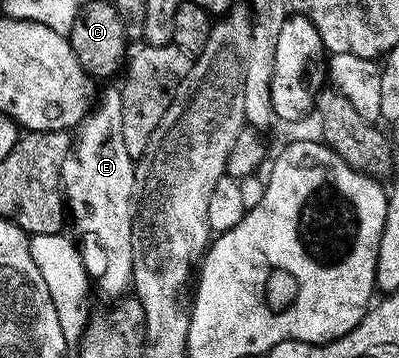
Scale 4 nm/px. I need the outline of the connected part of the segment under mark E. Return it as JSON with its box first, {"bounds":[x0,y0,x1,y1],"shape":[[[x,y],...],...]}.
{"bounds":[60,89,135,301],"shape":[[[105,89],[103,104],[98,104],[80,121],[74,133],[73,154],[61,166],[60,182],[65,212],[70,223],[71,220],[75,223],[74,235],[88,281],[105,299],[118,301],[133,288],[135,160],[125,150],[125,138],[121,134],[120,89]]]}

